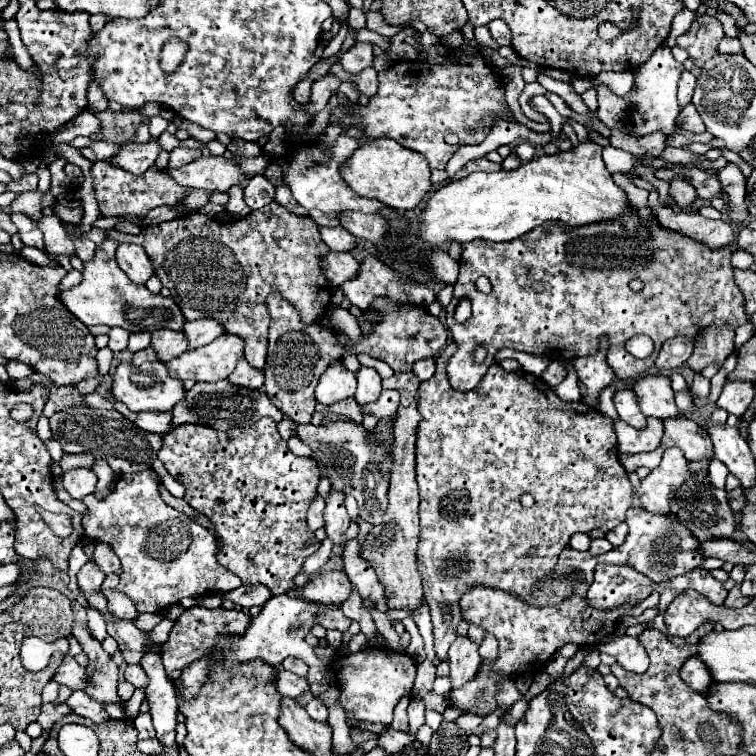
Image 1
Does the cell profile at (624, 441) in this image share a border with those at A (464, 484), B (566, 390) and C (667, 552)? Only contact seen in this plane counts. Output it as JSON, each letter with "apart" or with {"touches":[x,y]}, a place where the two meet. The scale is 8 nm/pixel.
{"A":{"touches":[616,437]},"B":"apart","C":"apart"}

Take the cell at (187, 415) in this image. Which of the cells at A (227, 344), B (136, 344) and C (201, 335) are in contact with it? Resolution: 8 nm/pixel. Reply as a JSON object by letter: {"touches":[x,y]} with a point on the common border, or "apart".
{"A":{"touches":[211,382]},"B":"apart","C":"apart"}

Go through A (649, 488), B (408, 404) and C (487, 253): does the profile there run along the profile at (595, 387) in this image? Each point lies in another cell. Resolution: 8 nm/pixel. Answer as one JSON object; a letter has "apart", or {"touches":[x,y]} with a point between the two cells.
{"A":"apart","B":"apart","C":{"touches":[610,366]}}

